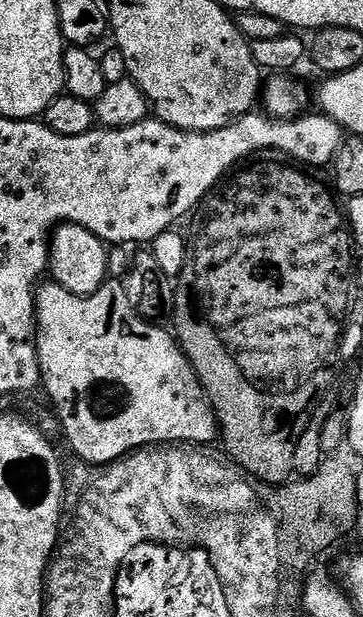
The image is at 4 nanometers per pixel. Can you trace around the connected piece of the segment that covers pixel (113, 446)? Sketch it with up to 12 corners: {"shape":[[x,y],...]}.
{"shape":[[120,279],[36,290],[42,389],[90,465],[216,415]]}

